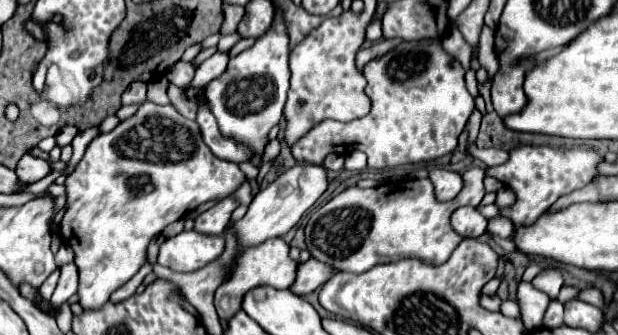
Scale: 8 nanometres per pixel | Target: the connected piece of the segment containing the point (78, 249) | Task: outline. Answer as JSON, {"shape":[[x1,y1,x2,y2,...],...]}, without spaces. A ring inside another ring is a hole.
{"shape":[[144,101,138,111,128,117,126,121,120,121,110,133,106,135,98,135,92,139,92,143,88,145,84,157,80,159,80,163,76,165,74,173,70,173,66,177,66,195,68,195,68,209,60,221,60,237,64,239,66,245,70,245,76,253,76,267,78,267,78,303,84,307,84,309,100,309,112,291,116,291,118,287,122,287,128,279,132,279,138,269,144,265,146,261,146,247,150,243,150,239,154,235,158,235,168,223,172,221,178,221,184,217,184,213,188,211,194,211,198,205,210,201,210,199,224,199,228,197,234,189,238,189,238,185,246,179,246,175,240,171,240,167,236,163,230,163,230,161,220,161,218,157,212,155,212,151,204,145,202,141,202,135,200,135,200,129,196,127,196,121,190,121,190,119,184,119,172,105,158,105,158,103,152,103,152,101]]}

